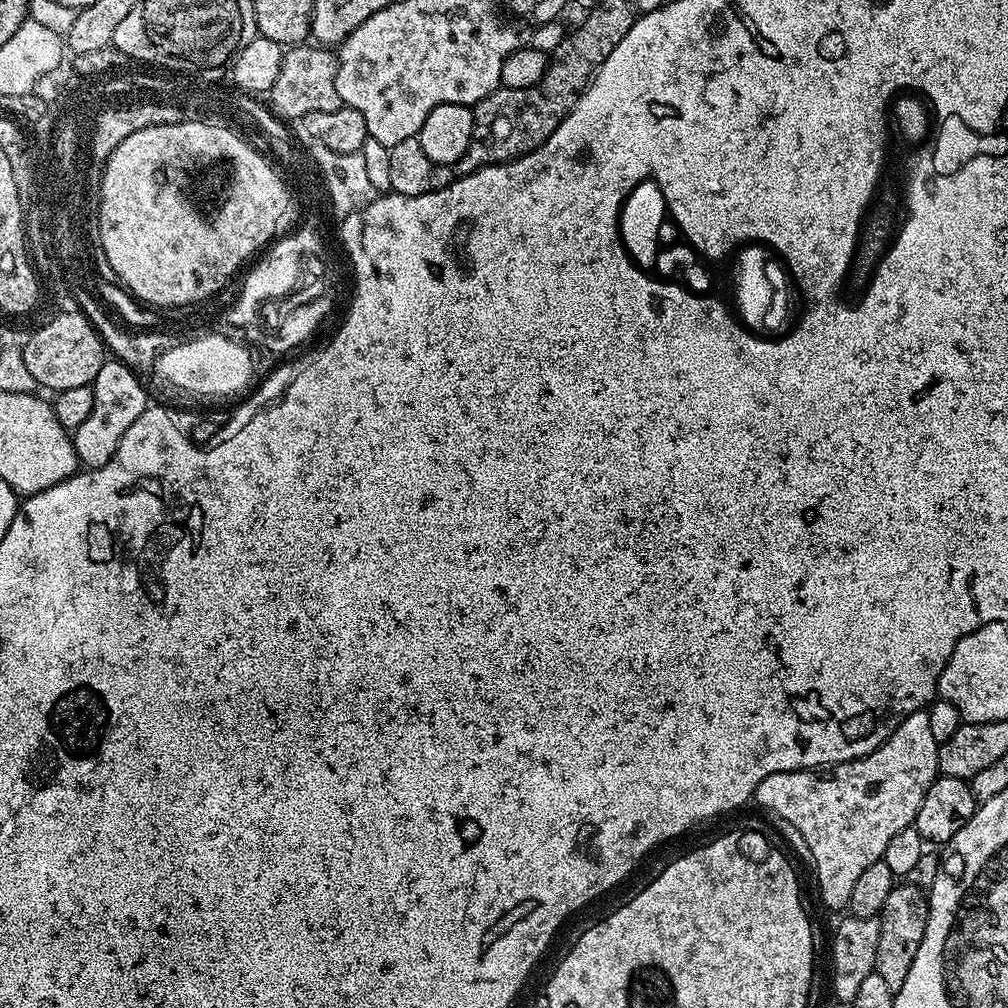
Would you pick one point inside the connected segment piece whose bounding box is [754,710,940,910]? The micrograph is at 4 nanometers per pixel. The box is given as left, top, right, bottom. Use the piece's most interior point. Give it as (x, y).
(847, 815)

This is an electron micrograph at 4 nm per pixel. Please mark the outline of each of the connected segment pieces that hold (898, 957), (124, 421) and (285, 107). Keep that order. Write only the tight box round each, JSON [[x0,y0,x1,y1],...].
[[876,882,928,993],[71,358,150,469],[266,46,342,122]]

